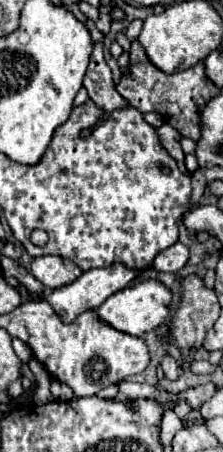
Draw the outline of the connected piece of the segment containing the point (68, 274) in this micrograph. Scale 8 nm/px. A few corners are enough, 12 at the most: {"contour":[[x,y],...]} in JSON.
{"contour":[[60,256],[32,260],[30,274],[46,288],[72,284],[82,270]]}

